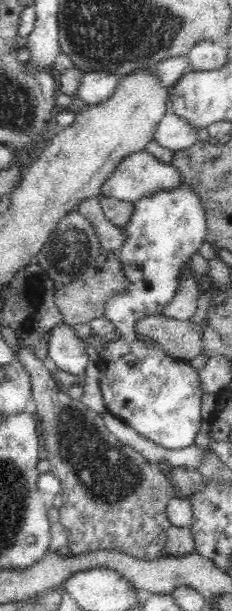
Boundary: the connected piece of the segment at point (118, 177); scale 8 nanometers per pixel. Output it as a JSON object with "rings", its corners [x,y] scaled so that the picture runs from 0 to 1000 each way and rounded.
{"rings":[[[621,247],[513,268],[440,303],[440,318],[573,332],[655,316],[776,309],[784,300],[784,285],[759,273],[672,264]]]}

